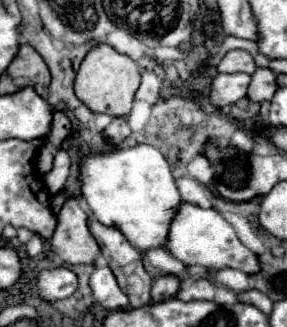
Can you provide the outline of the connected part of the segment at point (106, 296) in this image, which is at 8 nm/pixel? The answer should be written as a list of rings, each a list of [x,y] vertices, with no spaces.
[[[96,266],[96,270],[90,276],[90,288],[94,292],[96,302],[106,310],[122,310],[128,306],[128,298],[120,290],[108,266]]]

